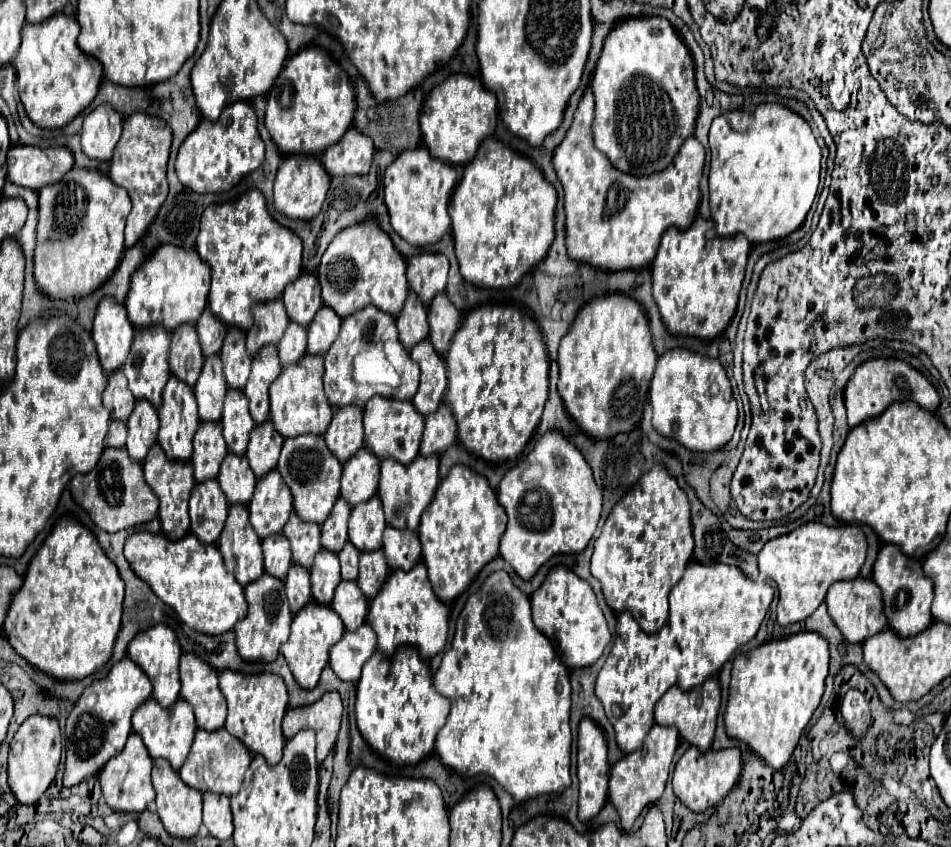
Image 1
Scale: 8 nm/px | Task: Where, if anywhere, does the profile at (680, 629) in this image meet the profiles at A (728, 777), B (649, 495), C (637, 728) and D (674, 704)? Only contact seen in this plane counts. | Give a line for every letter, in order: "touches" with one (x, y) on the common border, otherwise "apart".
A: apart
B: touches (672, 589)
C: touches (676, 646)
D: touches (696, 685)

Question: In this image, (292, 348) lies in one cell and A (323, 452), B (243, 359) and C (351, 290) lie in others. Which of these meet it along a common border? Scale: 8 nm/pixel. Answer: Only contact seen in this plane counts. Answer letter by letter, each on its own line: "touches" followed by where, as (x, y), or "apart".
A: apart
B: apart
C: apart

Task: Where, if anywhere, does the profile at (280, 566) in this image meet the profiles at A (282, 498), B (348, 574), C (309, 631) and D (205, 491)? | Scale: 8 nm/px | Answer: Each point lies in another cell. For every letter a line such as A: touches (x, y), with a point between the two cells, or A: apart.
A: touches (271, 534)
B: apart
C: apart
D: apart

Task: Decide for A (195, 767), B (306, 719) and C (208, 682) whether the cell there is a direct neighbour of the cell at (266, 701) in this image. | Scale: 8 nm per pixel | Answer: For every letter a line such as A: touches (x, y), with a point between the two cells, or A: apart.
A: touches (239, 739)
B: touches (281, 725)
C: touches (224, 698)

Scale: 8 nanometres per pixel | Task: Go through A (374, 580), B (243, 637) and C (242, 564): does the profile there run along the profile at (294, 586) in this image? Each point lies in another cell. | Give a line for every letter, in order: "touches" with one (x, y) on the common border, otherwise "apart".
A: apart
B: touches (287, 598)
C: apart

